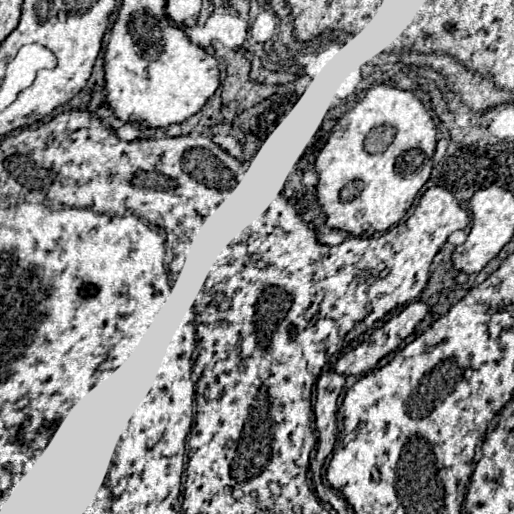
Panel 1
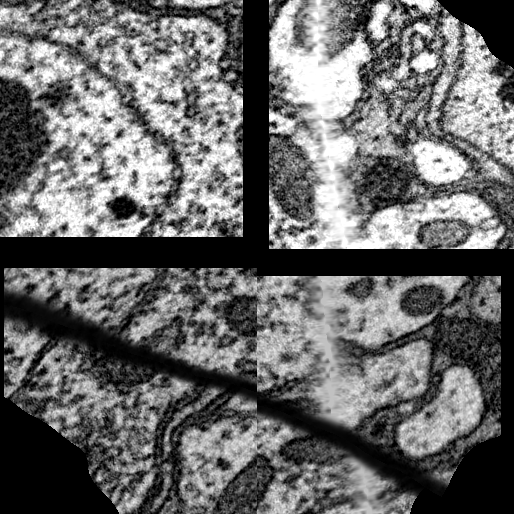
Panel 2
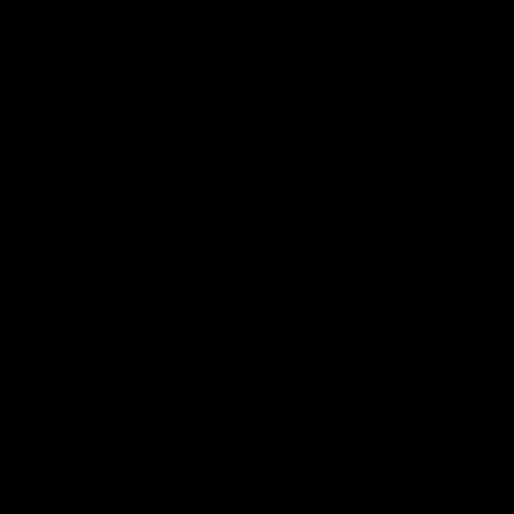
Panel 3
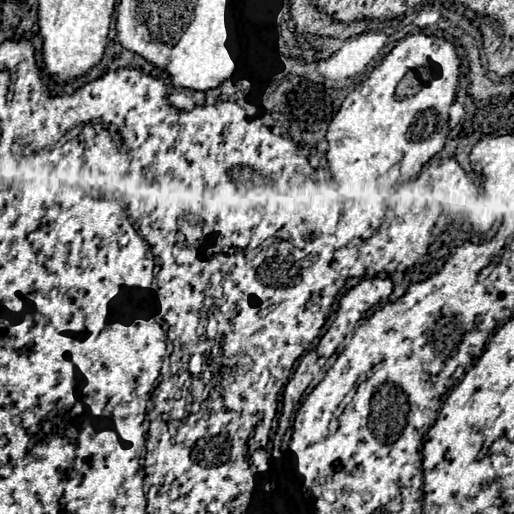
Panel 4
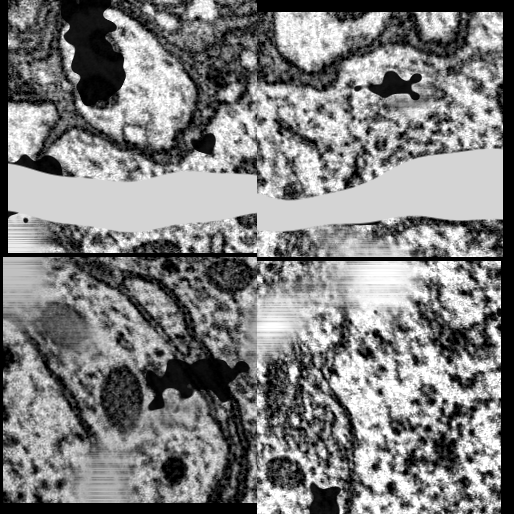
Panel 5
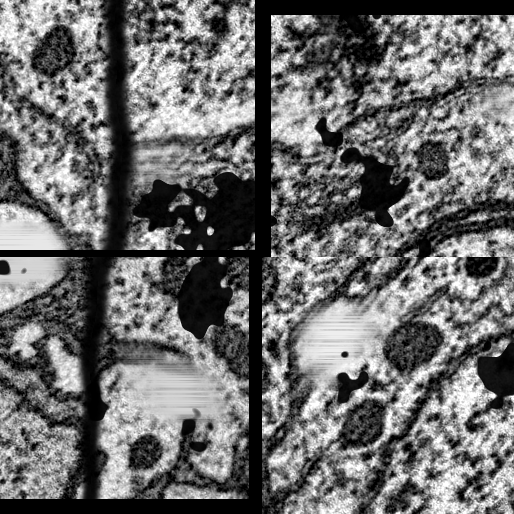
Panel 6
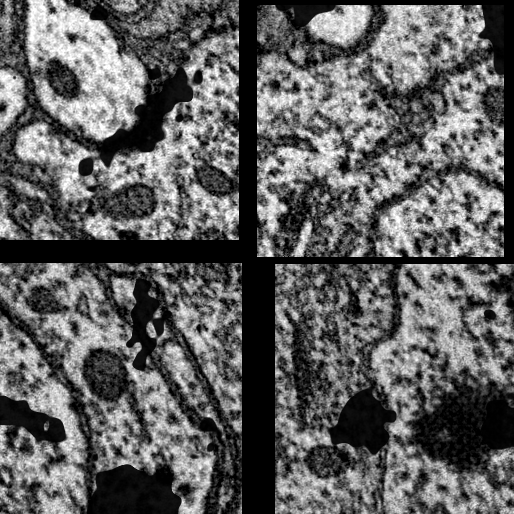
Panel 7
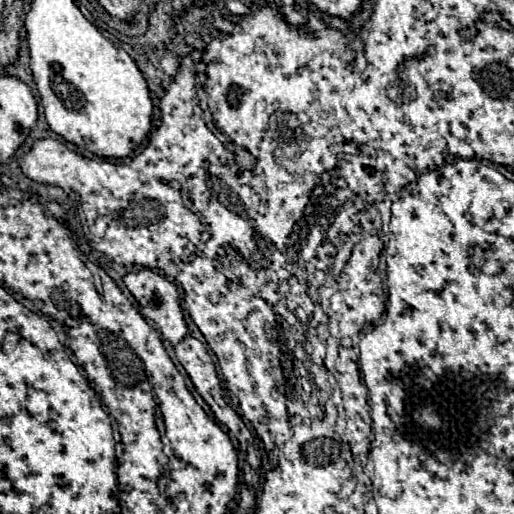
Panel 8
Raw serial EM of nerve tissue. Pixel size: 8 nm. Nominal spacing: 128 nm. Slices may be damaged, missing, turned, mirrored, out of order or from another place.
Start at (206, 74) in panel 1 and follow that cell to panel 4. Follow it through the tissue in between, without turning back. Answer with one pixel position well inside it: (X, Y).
(181, 19)

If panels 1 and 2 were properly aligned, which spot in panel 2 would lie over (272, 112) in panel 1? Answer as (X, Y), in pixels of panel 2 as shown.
(369, 178)

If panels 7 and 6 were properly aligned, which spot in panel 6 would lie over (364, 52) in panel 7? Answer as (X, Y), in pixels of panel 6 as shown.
(45, 210)

